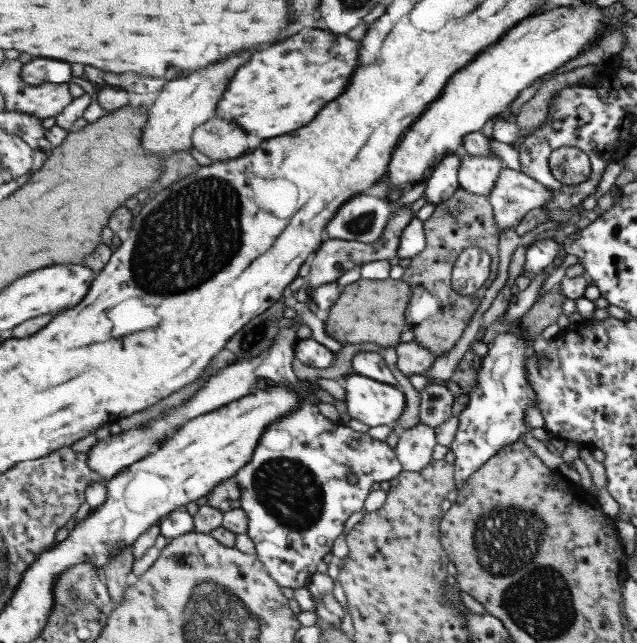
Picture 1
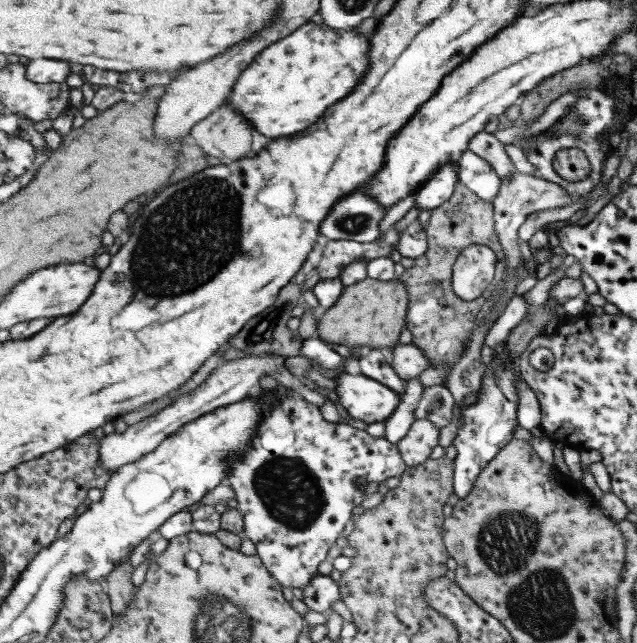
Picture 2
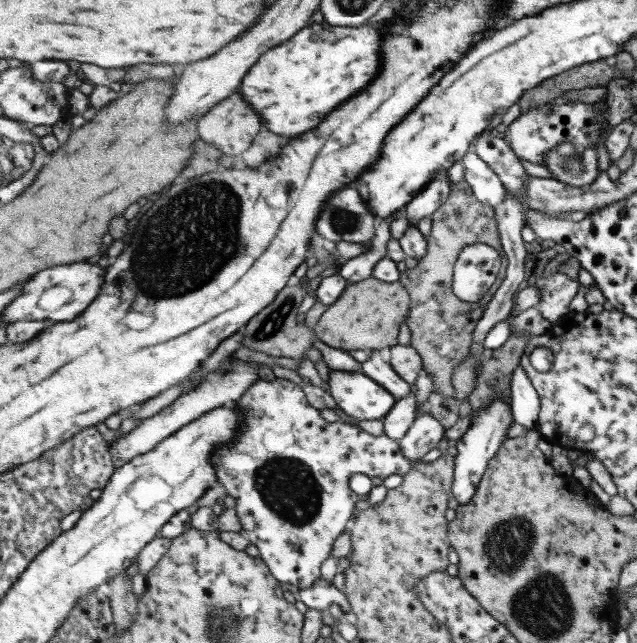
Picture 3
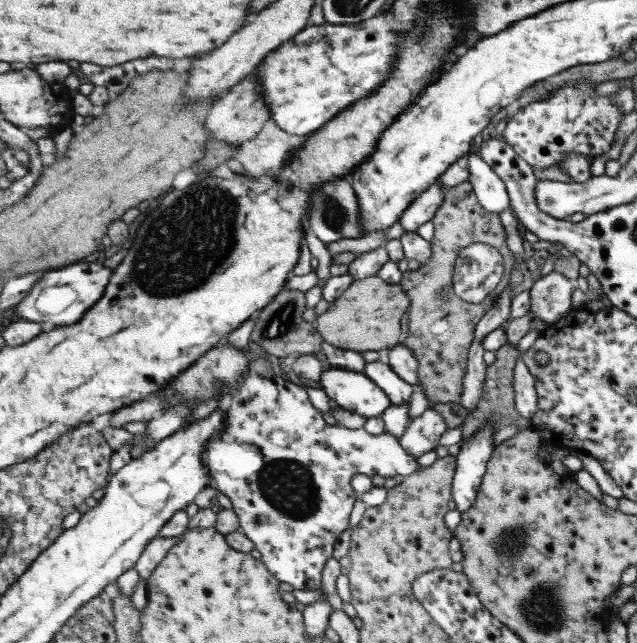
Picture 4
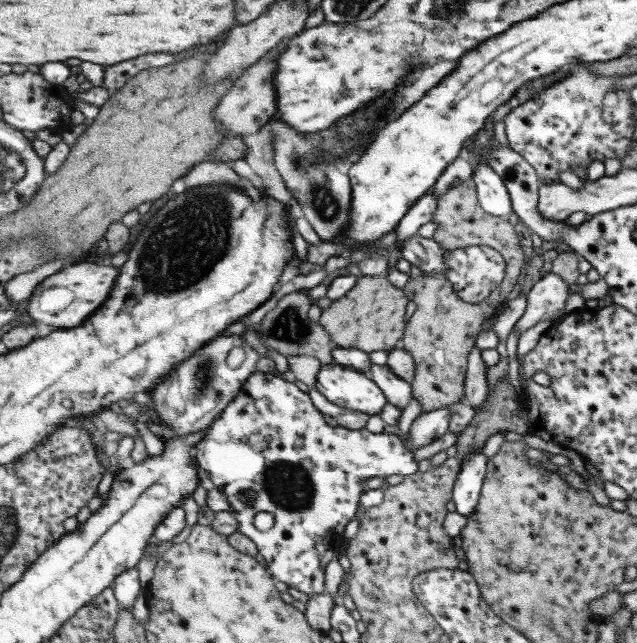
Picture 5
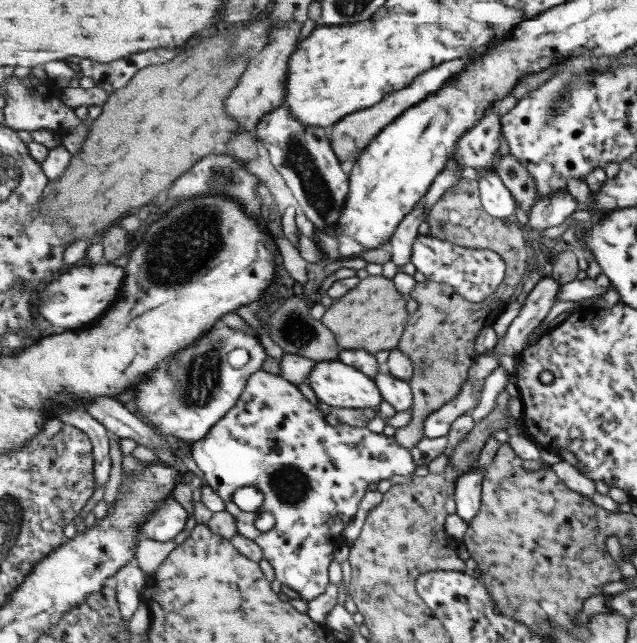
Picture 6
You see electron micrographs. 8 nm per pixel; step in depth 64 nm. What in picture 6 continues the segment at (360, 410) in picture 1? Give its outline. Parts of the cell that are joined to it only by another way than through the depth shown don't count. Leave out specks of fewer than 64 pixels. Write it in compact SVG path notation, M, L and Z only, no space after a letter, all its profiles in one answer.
M343 361L318 362L309 376L309 381L309 386L316 396L335 408L379 408L383 403L384 396L377 382Z

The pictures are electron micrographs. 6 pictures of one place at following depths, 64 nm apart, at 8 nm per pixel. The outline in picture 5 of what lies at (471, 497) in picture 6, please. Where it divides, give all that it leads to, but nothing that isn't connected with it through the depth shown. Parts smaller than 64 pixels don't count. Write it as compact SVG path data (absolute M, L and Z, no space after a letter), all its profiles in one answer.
M481 452L469 454L454 486L456 512L468 518L477 510L488 471L489 459Z

